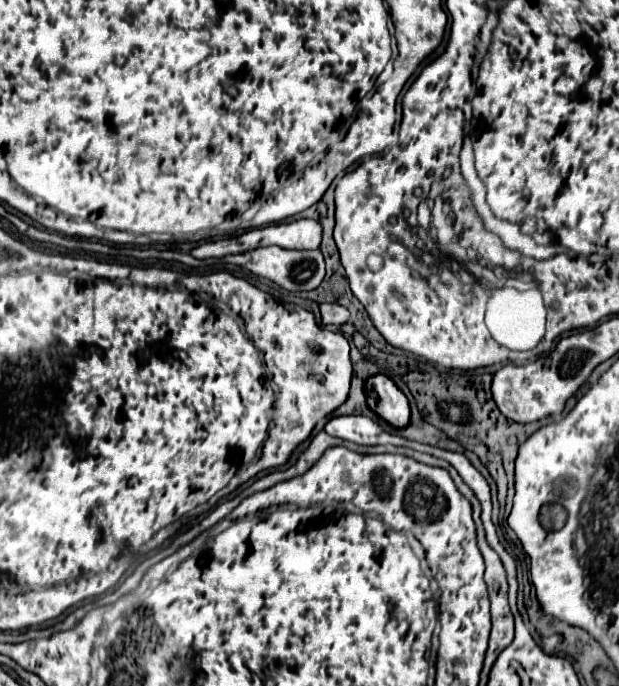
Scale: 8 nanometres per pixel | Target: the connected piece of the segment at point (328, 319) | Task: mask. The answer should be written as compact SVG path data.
M322 303L322 305L320 305L320 313L322 313L322 323L324 323L324 325L340 327L340 325L344 325L344 323L350 321L348 309L344 309L344 307L338 305L338 303Z

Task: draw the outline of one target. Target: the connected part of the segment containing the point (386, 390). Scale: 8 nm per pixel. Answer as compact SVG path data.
M372 375L366 381L366 397L370 409L396 429L404 429L410 423L410 405L404 393L386 375Z

